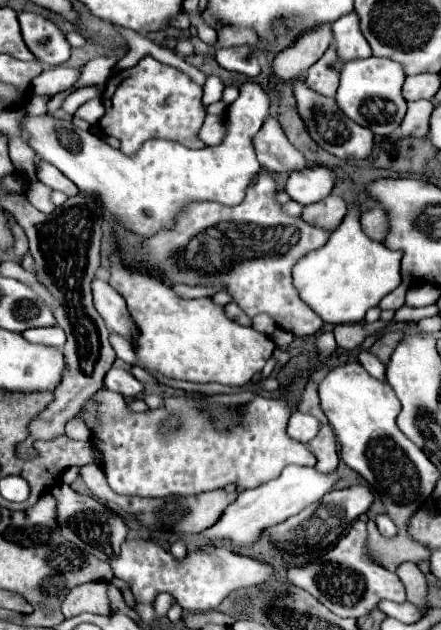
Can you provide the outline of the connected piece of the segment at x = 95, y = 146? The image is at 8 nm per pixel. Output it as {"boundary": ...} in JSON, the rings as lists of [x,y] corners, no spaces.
{"boundary":[[[246,81],[240,87],[240,97],[228,109],[228,133],[222,145],[188,149],[176,141],[152,139],[132,157],[120,149],[112,149],[98,135],[74,127],[72,121],[52,115],[24,115],[20,125],[30,133],[28,145],[40,159],[58,167],[82,193],[96,195],[102,207],[134,233],[152,237],[172,225],[174,215],[190,201],[238,205],[244,199],[246,187],[260,171],[252,139],[268,117],[268,107],[270,97],[266,89],[254,81]]]}

